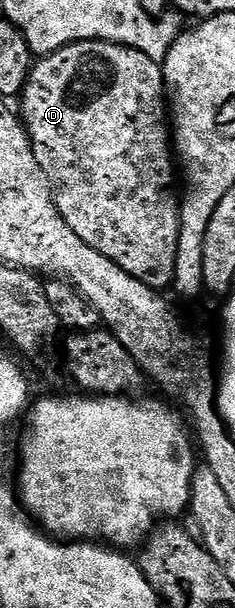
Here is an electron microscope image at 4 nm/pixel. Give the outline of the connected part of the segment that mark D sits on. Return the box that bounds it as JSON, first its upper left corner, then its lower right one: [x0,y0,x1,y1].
[22,41,181,290]

